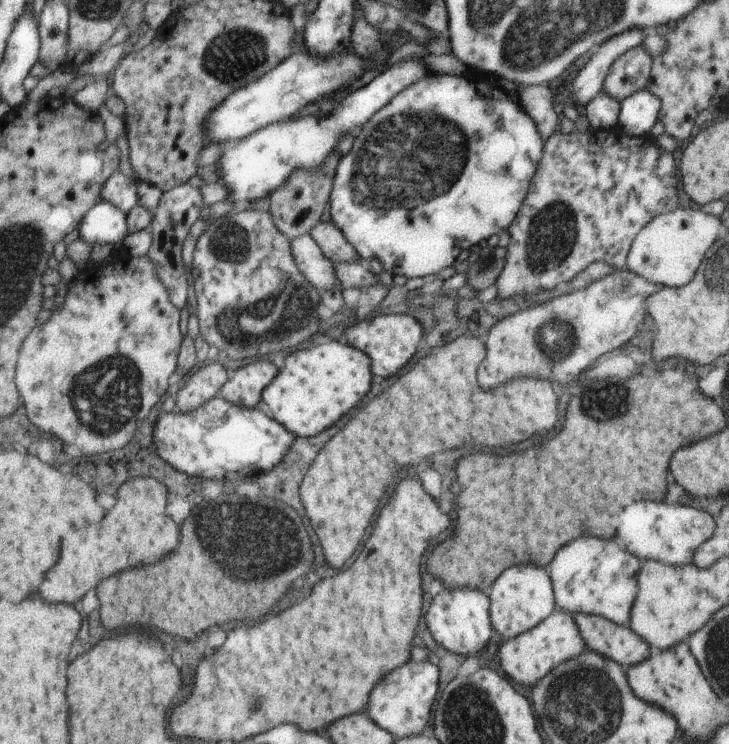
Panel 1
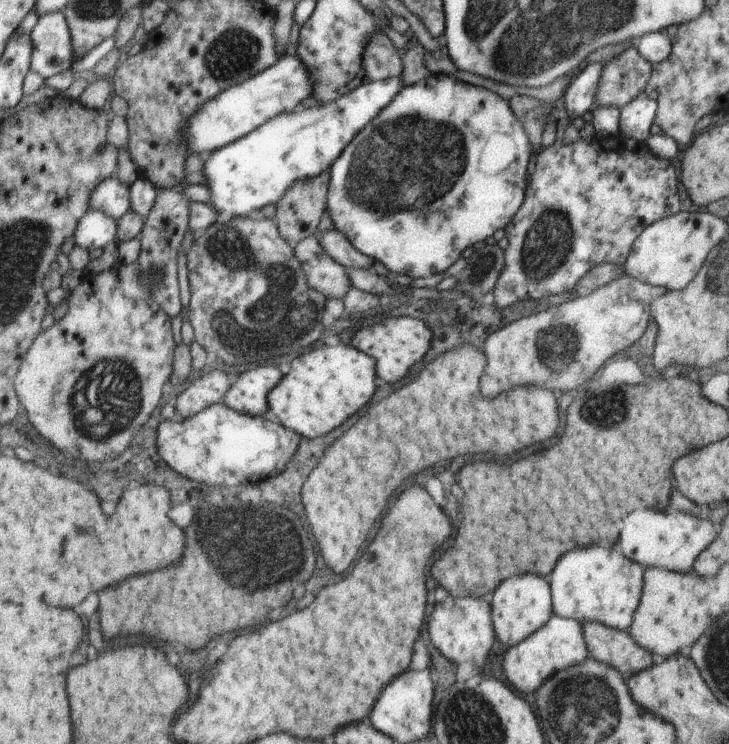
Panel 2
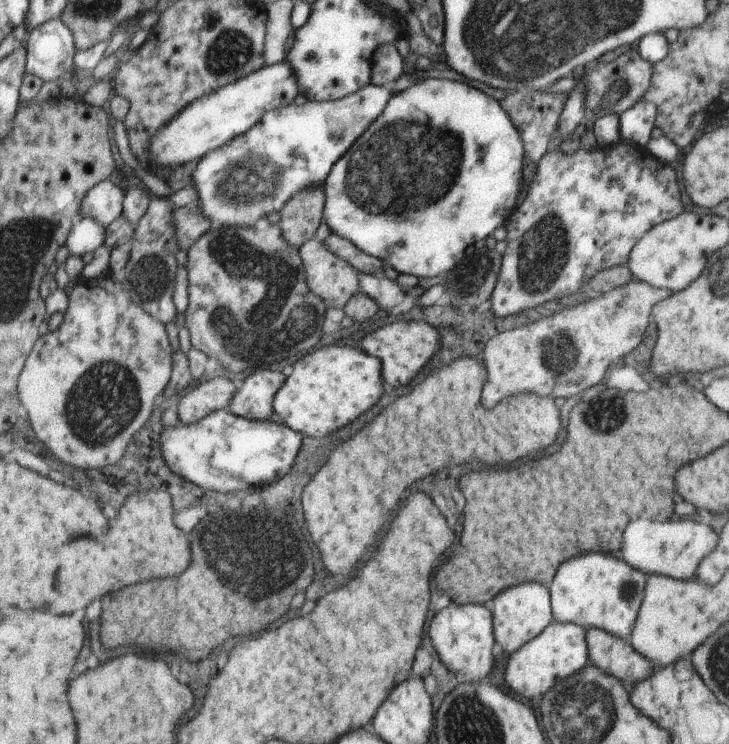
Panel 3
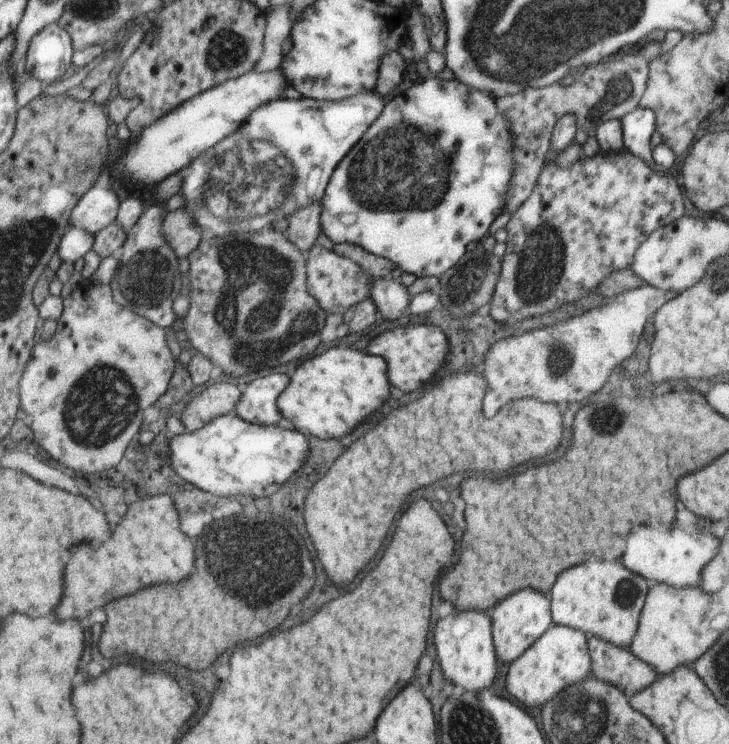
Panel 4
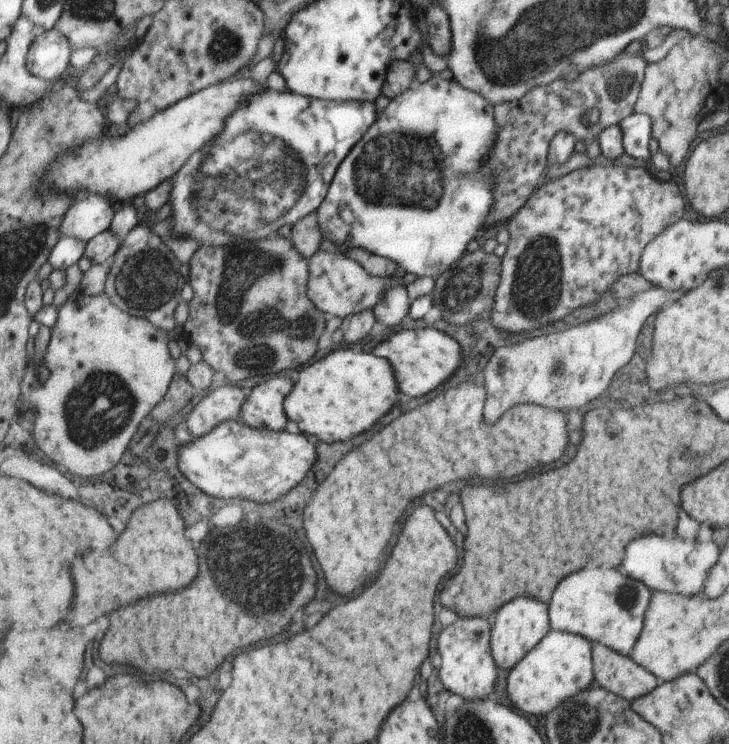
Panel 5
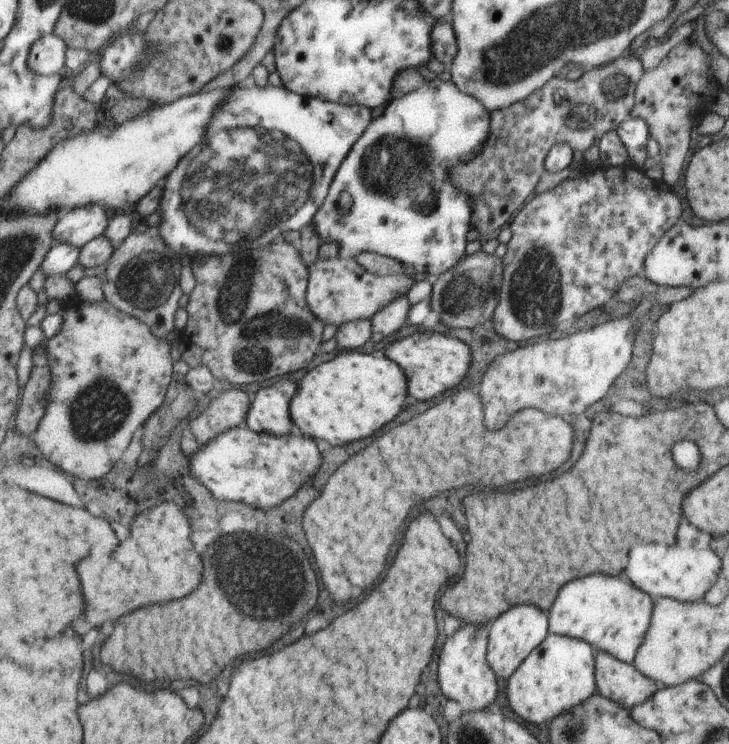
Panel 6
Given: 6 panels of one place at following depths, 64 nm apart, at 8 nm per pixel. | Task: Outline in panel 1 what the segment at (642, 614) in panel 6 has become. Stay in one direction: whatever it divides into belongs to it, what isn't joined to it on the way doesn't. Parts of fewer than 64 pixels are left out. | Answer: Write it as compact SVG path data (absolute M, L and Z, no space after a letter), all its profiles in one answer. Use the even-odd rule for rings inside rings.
M577 538L565 544L549 564L553 582L555 612L585 614L605 618L617 626L629 626L631 606L637 596L637 574L641 572L639 560L625 550L615 550L615 542L601 542L599 538Z

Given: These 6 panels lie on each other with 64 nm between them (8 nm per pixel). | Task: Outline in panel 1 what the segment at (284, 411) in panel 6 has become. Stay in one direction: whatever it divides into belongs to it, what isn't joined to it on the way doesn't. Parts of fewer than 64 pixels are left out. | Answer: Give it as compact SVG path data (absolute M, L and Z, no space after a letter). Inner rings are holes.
M259 358L253 364L233 372L231 380L223 386L221 398L235 406L253 410L261 400L265 388L277 378L277 368L263 360L265 358Z

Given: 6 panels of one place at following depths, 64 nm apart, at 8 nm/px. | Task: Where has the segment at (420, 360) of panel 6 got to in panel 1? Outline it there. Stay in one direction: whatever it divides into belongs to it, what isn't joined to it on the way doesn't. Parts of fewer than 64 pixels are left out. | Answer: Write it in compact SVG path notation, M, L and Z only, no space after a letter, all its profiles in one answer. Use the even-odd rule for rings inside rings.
M393 314L393 316L377 316L371 320L365 318L365 322L359 322L353 328L349 328L345 332L345 338L349 346L365 352L373 360L375 376L387 378L393 376L399 368L403 368L403 364L407 364L407 360L417 352L417 344L423 338L423 330L415 318Z

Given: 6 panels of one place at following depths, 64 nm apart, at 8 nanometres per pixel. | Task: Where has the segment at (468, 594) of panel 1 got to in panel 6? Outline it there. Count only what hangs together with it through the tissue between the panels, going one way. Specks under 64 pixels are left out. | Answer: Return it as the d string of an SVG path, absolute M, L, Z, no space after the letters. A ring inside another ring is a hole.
M463 624L461 630L457 634L453 634L451 638L447 638L443 642L443 648L441 648L441 654L439 654L439 666L437 666L437 682L439 682L439 688L443 692L443 696L447 700L455 700L461 708L461 714L469 714L469 712L481 712L485 708L489 708L495 700L495 674L491 670L489 664L485 664L485 640L489 640L487 632L483 630L487 626L469 626L469 624Z

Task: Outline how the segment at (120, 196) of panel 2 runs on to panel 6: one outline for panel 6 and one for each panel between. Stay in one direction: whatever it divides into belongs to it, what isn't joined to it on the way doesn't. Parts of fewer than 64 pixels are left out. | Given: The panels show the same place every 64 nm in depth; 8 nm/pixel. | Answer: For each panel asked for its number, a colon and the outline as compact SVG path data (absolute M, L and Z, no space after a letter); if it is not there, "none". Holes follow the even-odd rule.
3: M107 178L87 194L87 198L83 200L81 216L87 220L97 220L101 226L109 226L121 216L123 198L123 192Z
4: M101 178L79 202L79 206L71 214L71 226L91 232L97 236L103 228L111 226L117 218L119 202L117 194L109 186L107 178Z
5: M81 198L73 204L73 208L69 208L61 224L61 238L77 238L89 244L109 230L113 216L115 212L109 206L109 198Z
6: M87 206L73 212L65 212L61 214L61 220L55 228L55 240L61 244L83 248L89 242L101 238L107 224L109 220L103 206Z

